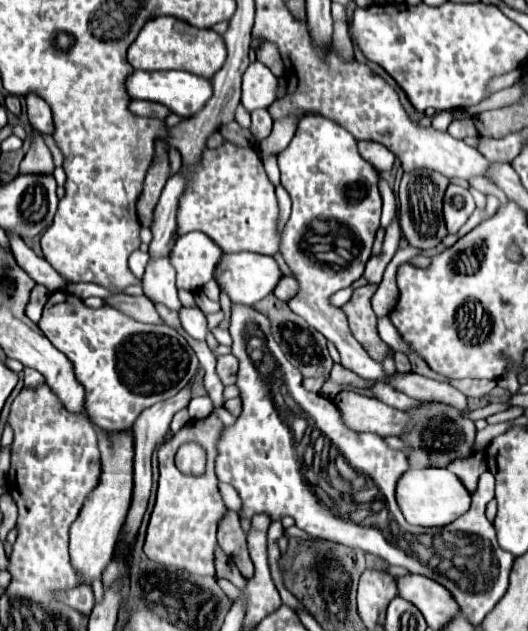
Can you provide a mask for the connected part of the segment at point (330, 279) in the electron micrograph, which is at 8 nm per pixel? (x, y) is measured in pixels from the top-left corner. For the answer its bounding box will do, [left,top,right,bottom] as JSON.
[277,114,467,408]

